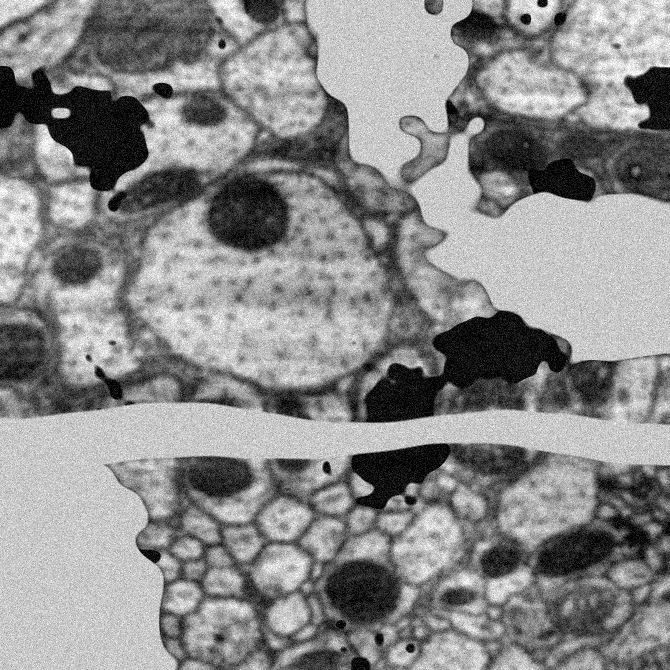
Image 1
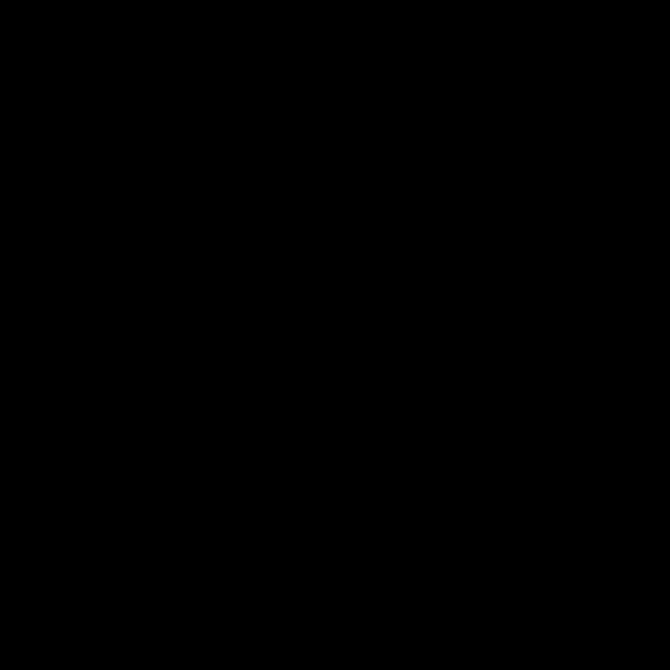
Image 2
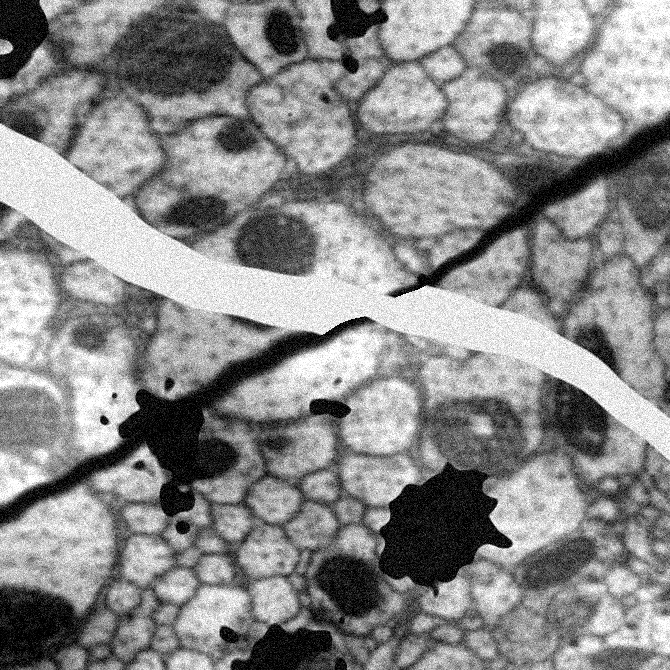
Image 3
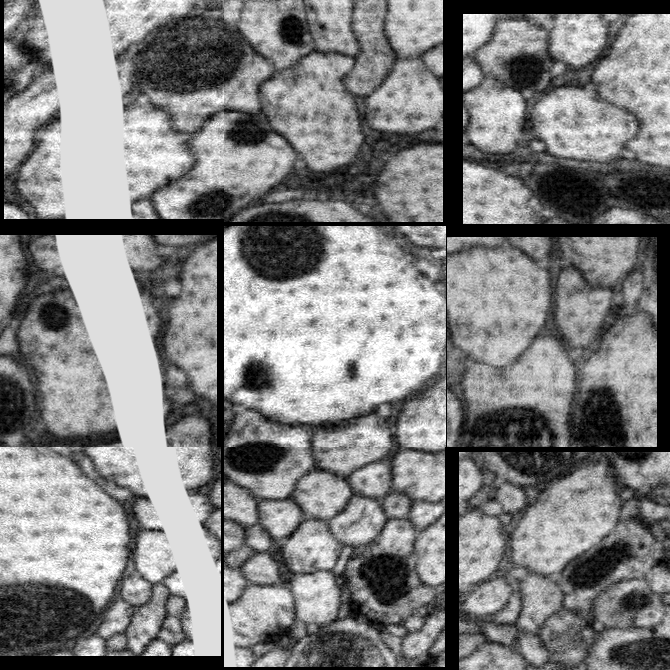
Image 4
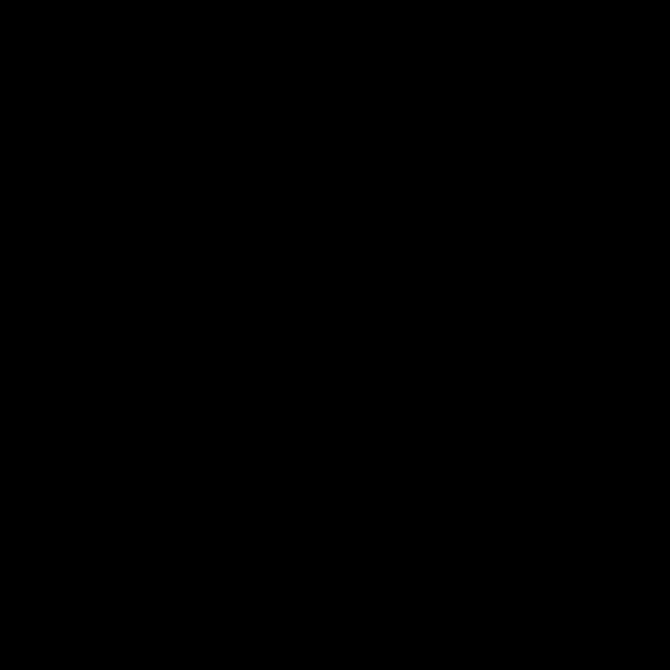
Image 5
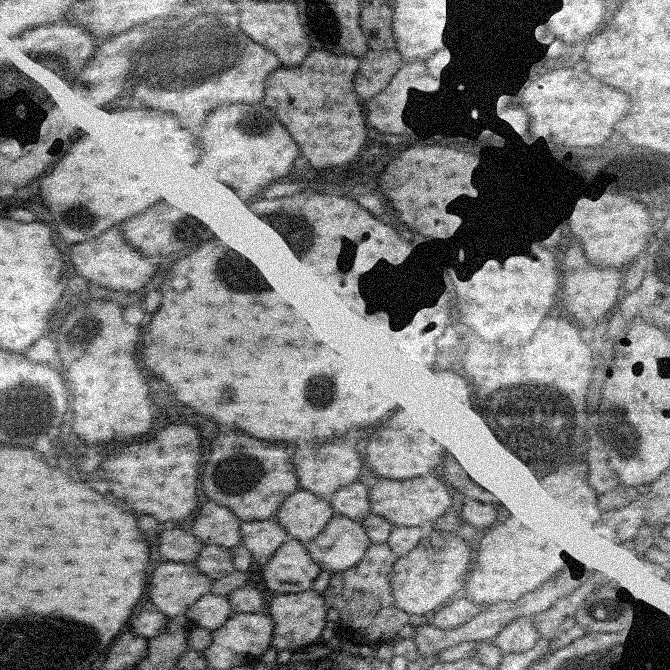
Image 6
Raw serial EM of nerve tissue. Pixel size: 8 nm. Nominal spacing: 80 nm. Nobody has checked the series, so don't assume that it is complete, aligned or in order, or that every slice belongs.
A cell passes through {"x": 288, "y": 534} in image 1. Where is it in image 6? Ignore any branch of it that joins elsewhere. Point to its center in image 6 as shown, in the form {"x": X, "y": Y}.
{"x": 304, "y": 514}

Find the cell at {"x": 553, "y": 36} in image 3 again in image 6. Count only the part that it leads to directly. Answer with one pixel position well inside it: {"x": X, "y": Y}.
{"x": 577, "y": 10}

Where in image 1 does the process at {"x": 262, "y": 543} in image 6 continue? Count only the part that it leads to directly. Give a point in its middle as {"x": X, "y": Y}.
{"x": 244, "y": 542}

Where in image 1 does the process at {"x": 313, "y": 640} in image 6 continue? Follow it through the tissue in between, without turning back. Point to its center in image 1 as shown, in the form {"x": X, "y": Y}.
{"x": 288, "y": 615}

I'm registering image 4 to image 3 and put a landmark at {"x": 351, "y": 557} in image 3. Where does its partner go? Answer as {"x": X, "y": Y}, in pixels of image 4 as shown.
{"x": 387, "y": 548}

